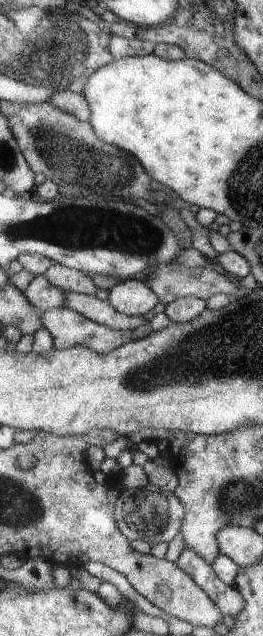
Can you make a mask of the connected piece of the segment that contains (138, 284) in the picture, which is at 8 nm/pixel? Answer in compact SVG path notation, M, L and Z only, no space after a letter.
M143 278L124 280L116 284L108 299L118 311L129 316L143 316L161 301Z

